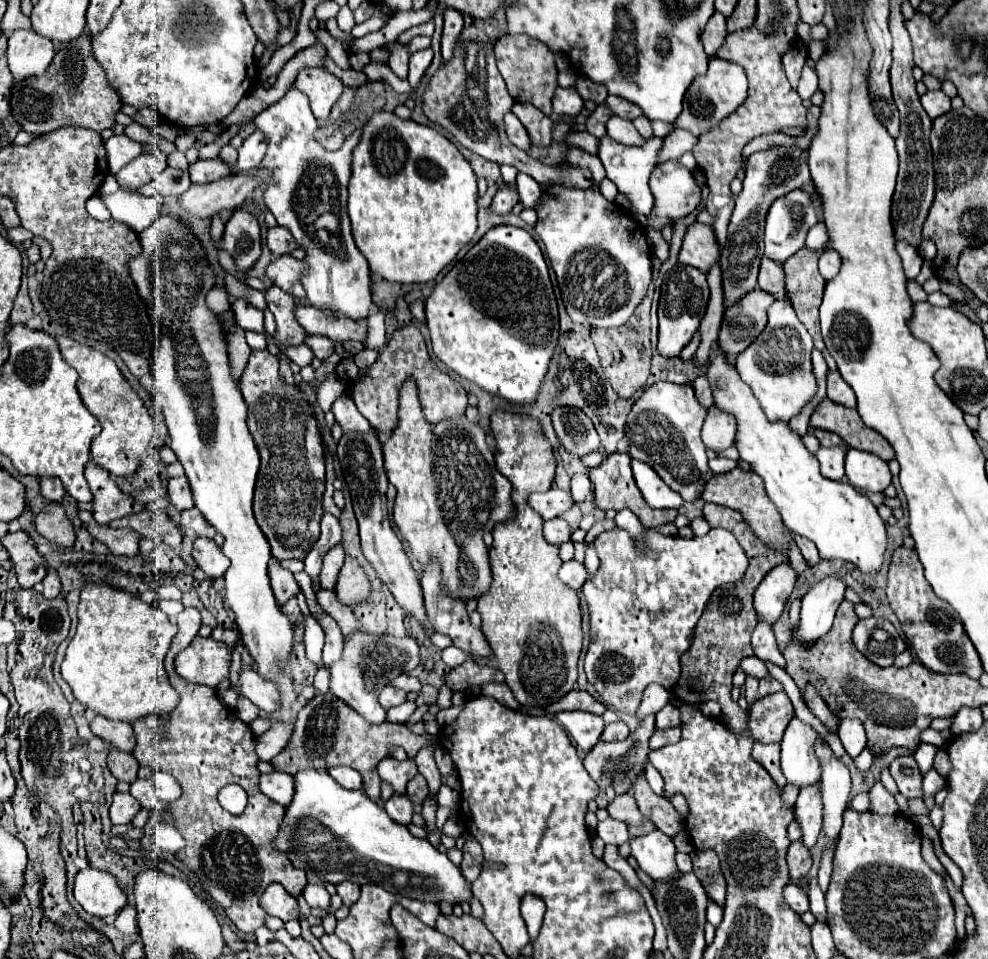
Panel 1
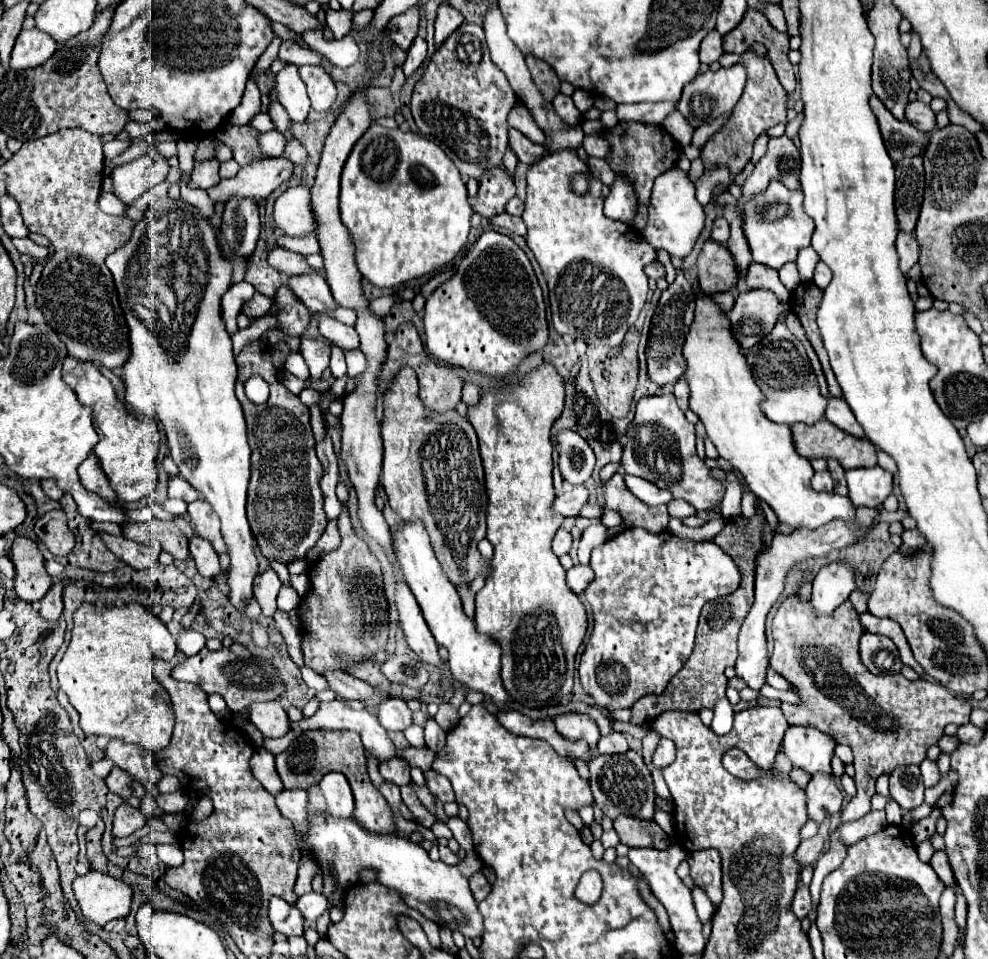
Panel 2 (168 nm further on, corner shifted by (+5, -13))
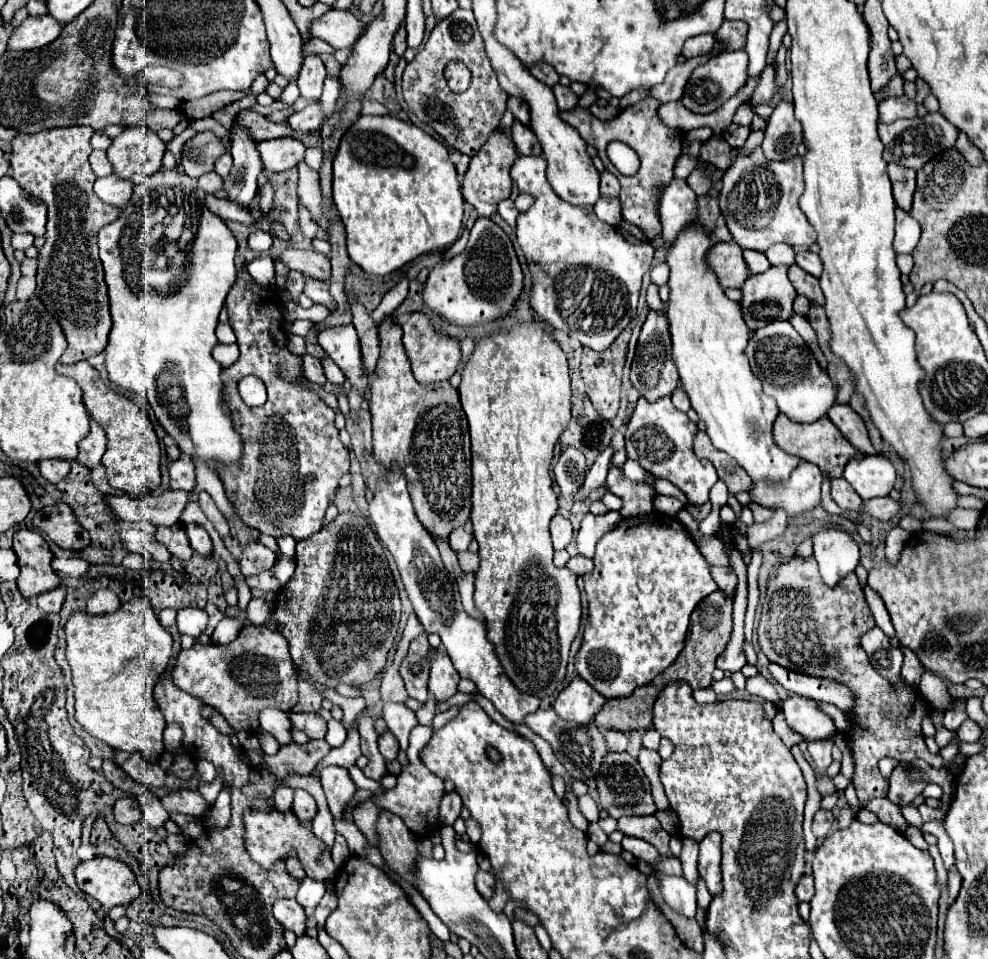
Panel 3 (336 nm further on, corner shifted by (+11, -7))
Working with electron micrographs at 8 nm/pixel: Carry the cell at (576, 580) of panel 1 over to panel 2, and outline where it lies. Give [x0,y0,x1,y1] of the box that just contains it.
[567,565,595,595]

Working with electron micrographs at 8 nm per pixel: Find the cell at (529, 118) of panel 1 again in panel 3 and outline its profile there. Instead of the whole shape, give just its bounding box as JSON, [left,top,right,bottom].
[507,97,529,125]

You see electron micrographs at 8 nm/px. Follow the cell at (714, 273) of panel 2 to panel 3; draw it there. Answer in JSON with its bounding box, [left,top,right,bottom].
[707,241,749,289]

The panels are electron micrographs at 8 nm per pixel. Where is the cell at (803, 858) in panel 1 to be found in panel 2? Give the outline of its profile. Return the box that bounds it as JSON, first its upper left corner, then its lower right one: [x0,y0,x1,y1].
[795,833,825,867]

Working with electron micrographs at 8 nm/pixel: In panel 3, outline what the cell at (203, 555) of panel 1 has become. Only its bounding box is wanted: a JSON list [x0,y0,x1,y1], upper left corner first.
[185,525,211,557]

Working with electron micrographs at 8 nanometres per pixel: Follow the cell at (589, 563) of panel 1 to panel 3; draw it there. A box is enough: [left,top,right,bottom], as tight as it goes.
[575,511,621,559]

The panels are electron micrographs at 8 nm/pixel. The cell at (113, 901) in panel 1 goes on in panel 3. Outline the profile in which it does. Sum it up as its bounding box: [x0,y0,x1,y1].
[75,857,139,909]

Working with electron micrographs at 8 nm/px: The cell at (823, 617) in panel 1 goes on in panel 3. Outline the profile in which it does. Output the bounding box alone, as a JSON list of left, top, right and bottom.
[813,529,859,587]

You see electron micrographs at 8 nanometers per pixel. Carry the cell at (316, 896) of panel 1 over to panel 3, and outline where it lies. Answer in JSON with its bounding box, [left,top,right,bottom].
[297,877,325,909]

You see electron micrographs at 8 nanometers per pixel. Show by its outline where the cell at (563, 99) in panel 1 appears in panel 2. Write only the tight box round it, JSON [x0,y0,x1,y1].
[553,93,581,125]

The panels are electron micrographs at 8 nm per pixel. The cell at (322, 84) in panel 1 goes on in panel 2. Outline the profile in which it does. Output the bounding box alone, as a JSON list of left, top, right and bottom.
[299,65,337,111]

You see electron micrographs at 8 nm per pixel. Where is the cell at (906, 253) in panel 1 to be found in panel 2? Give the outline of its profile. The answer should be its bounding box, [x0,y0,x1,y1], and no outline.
[897,233,919,273]

